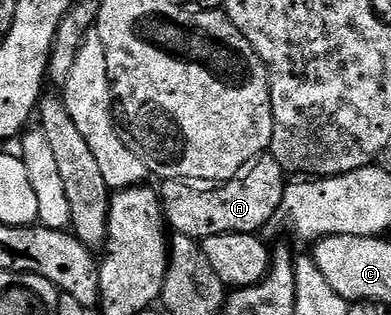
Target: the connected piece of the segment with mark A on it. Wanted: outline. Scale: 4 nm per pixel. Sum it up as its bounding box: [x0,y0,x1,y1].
[158,156,286,240]

